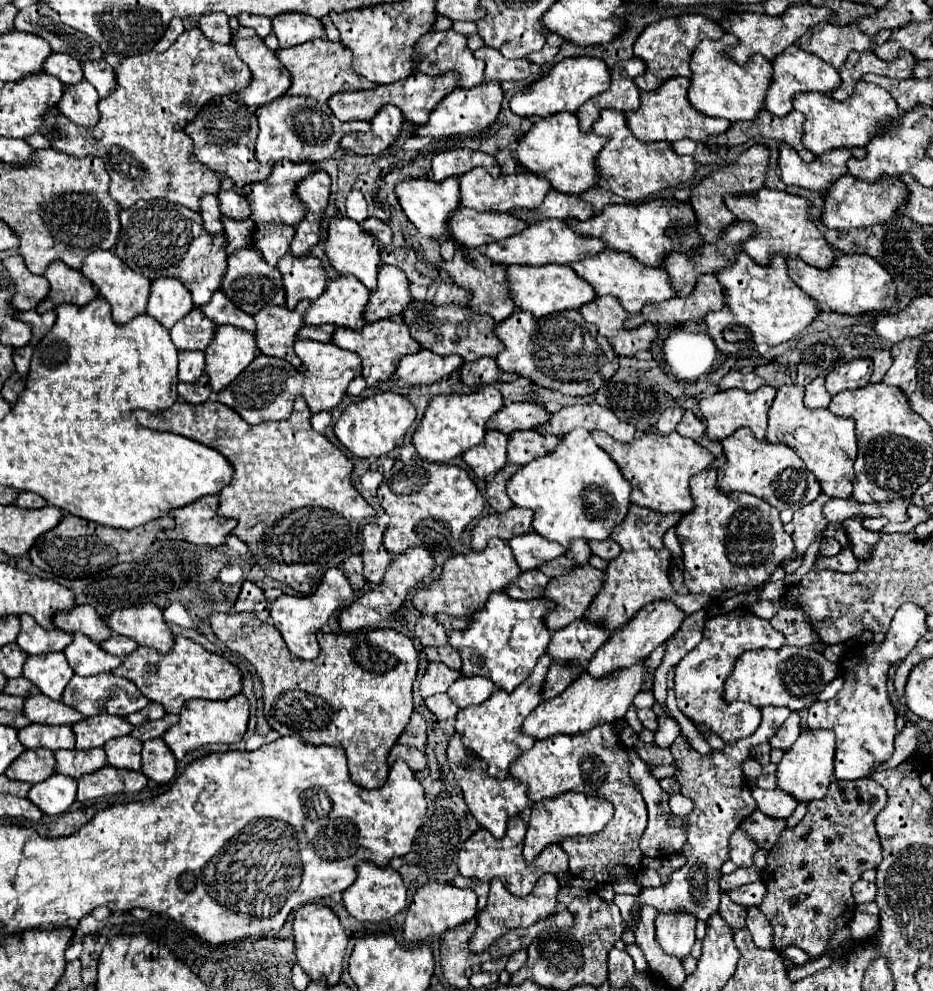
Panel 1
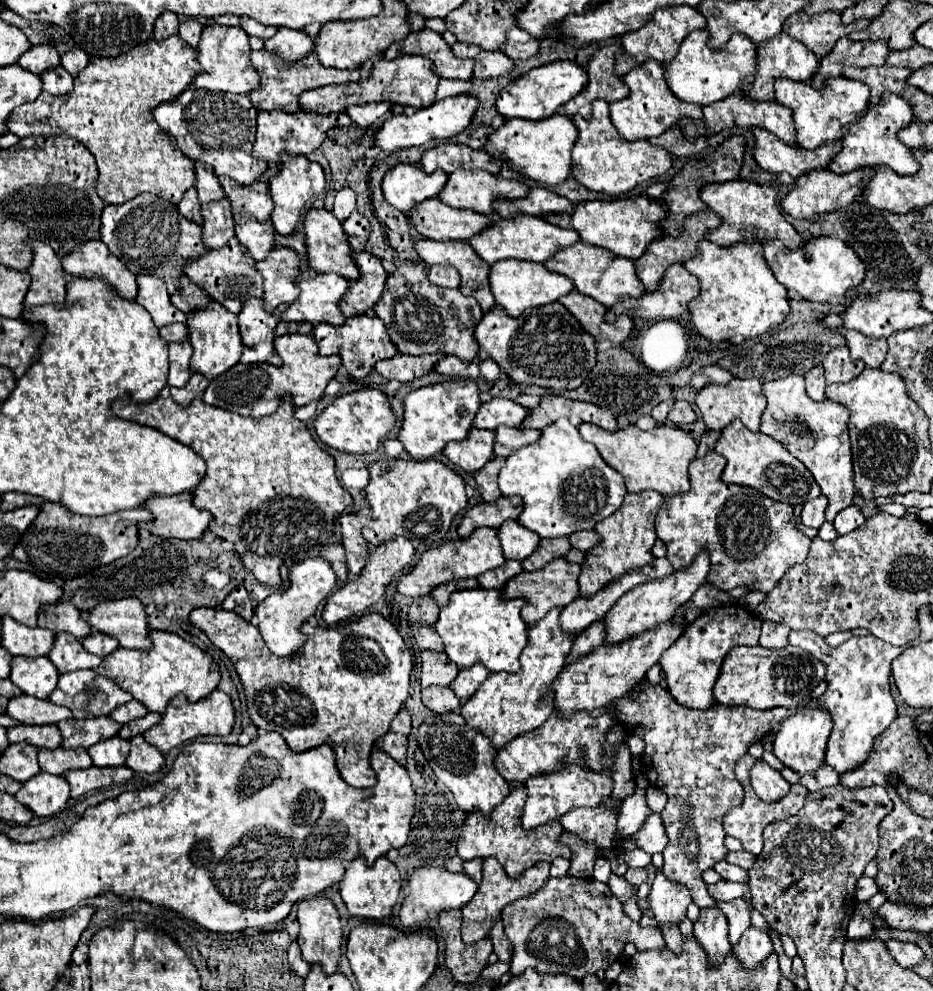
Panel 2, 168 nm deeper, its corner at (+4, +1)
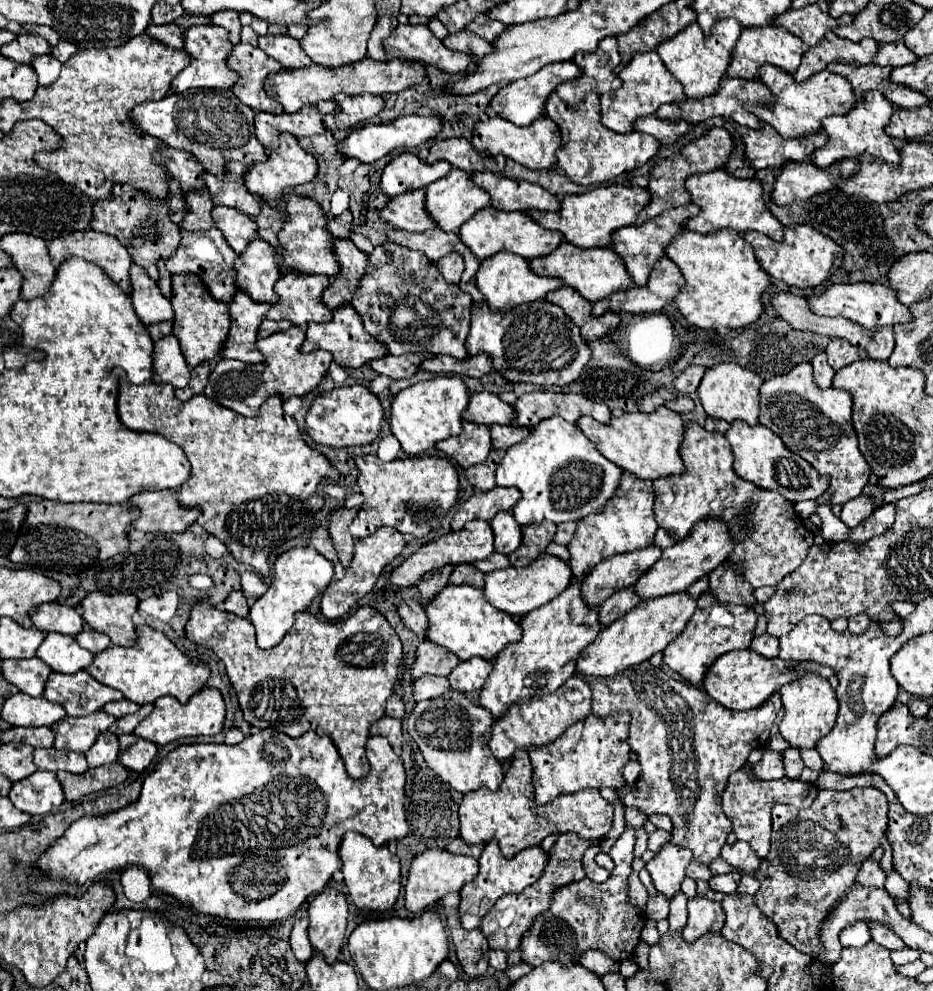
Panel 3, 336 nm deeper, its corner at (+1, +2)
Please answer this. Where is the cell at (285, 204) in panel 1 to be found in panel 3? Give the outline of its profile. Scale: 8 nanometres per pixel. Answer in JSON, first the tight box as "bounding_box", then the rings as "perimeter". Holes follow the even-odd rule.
{"bounding_box":[204,163,262,217],"perimeter":[[[228,163],[224,179],[216,179],[212,173],[204,173],[204,181],[210,189],[214,205],[234,207],[242,213],[256,217],[262,211],[262,207],[260,201],[256,201],[256,197],[252,197],[252,193],[244,185],[246,171],[248,167],[244,167],[242,163]]]}

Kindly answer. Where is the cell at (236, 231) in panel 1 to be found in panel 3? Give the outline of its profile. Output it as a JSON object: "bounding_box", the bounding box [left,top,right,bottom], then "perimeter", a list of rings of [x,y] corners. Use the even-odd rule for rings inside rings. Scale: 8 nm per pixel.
{"bounding_box":[182,187,214,231],"perimeter":[[[204,187],[202,191],[196,193],[186,193],[186,203],[190,203],[190,211],[182,223],[182,229],[186,231],[206,231],[212,229],[214,217],[212,217],[212,199],[210,199],[210,191]]]}

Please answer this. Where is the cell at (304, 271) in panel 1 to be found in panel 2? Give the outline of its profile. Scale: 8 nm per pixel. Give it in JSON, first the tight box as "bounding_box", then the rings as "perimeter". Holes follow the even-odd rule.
{"bounding_box":[255,248,299,312],"perimeter":[[[273,248],[265,260],[257,262],[255,268],[261,272],[263,276],[263,308],[267,308],[267,312],[275,310],[281,304],[291,304],[297,296],[299,296],[299,288],[295,286],[295,282],[299,280],[299,256],[297,252],[289,250],[289,248]]]}

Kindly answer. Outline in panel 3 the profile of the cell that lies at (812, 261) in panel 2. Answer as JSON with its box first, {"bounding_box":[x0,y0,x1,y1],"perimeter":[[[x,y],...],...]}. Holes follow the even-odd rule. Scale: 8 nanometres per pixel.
{"bounding_box":[744,225,844,289],"perimeter":[[[810,225],[786,227],[784,241],[780,241],[780,243],[758,231],[748,231],[744,235],[744,239],[754,247],[760,267],[770,277],[774,277],[776,281],[782,281],[788,287],[798,287],[798,289],[816,289],[820,285],[826,285],[832,275],[832,269],[836,265],[836,257],[844,255],[844,251],[838,243],[830,241],[826,235],[818,233]]]}

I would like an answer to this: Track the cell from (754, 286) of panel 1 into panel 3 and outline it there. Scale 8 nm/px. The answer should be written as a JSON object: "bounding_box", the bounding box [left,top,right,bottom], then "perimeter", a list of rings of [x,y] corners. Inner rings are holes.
{"bounding_box":[666,229,772,329],"perimeter":[[[690,229],[678,233],[666,255],[682,269],[686,285],[676,295],[680,313],[700,329],[730,327],[740,329],[756,323],[764,313],[762,295],[772,279],[762,271],[754,249],[736,231],[720,231],[718,235],[698,235]]]}

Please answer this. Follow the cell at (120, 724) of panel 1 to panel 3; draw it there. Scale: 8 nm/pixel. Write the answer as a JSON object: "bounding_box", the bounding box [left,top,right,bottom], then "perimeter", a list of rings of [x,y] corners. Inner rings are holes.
{"bounding_box":[52,711,116,753],"perimeter":[[[104,711],[90,713],[86,717],[64,717],[52,725],[52,731],[56,733],[54,747],[86,753],[98,739],[98,735],[108,731],[114,721],[116,719],[112,715],[106,715]]]}

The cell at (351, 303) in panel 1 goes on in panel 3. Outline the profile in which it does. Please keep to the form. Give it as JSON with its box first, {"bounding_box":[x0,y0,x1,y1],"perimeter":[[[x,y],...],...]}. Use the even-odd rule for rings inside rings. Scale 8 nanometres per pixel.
{"bounding_box":[266,273,332,325],"perimeter":[[[286,273],[276,283],[276,293],[280,301],[266,313],[272,321],[292,321],[294,325],[304,325],[310,321],[326,323],[332,319],[332,311],[324,305],[322,293],[330,287],[330,277],[326,275],[302,275]]]}

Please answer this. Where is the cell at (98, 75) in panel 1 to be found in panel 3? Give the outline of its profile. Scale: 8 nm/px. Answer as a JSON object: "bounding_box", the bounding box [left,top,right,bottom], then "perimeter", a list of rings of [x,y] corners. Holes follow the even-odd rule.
{"bounding_box":[52,41,76,63],"perimeter":[[[60,41],[54,49],[52,49],[52,55],[60,61],[60,63],[66,63],[74,53],[76,53],[76,45],[74,43],[68,43],[68,41]]]}

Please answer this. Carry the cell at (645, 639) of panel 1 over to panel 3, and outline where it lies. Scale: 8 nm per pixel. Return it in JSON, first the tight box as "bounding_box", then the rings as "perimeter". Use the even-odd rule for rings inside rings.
{"bounding_box":[634,519,734,601],"perimeter":[[[706,519],[698,523],[698,527],[694,527],[694,531],[690,531],[690,535],[682,543],[676,543],[662,551],[658,563],[654,563],[654,567],[650,567],[650,571],[646,571],[636,581],[634,593],[638,595],[640,601],[648,601],[672,593],[684,593],[694,581],[706,577],[712,569],[718,567],[718,563],[724,563],[724,559],[732,549],[734,549],[734,541],[730,539],[726,525],[720,521]]]}

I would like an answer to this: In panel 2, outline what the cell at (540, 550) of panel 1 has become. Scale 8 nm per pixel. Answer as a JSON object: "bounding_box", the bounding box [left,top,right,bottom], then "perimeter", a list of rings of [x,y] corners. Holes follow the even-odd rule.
{"bounding_box":[497,520,539,562],"perimeter":[[[517,520],[503,522],[503,526],[499,526],[499,530],[497,530],[497,536],[501,540],[503,556],[509,560],[519,560],[519,562],[529,558],[539,544],[539,536],[535,536],[535,532],[529,532],[527,528],[519,526]]]}

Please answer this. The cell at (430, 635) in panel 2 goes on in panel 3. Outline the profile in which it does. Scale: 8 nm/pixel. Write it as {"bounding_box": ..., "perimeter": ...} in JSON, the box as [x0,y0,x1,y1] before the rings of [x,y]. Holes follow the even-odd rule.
{"bounding_box":[398,599,428,639],"perimeter":[[[414,599],[402,601],[402,605],[398,607],[398,613],[400,613],[402,621],[406,623],[406,627],[410,631],[414,631],[422,639],[426,639],[426,633],[428,633],[428,617],[426,617],[424,607],[418,601],[414,601]]]}

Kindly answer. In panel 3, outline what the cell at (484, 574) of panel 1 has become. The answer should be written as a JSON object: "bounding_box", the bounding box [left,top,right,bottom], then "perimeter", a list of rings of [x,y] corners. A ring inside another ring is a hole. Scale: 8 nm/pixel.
{"bounding_box":[390,521,494,587],"perimeter":[[[470,521],[466,523],[466,527],[458,533],[448,533],[448,535],[442,535],[434,541],[430,541],[428,545],[420,547],[414,555],[410,555],[400,567],[396,567],[390,575],[390,581],[398,587],[414,587],[422,575],[426,575],[428,571],[432,569],[438,569],[438,567],[444,567],[444,565],[460,565],[460,563],[476,563],[476,561],[482,561],[486,557],[490,557],[494,553],[494,531],[490,527],[488,521]]]}

